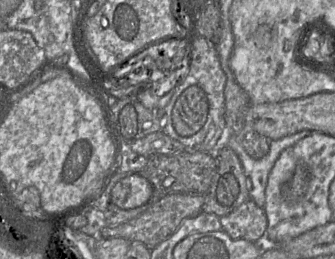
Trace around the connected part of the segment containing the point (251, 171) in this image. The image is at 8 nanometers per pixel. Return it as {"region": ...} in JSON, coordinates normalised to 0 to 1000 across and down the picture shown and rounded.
{"region":[[[904,502],[830,541],[809,541],[800,595],[779,614],[746,606],[707,541],[704,521],[678,521],[678,564],[701,587],[719,625],[728,668],[746,699],[746,768],[764,792],[779,803],[791,792],[791,726],[800,683],[836,595],[925,514],[925,506]]]}

